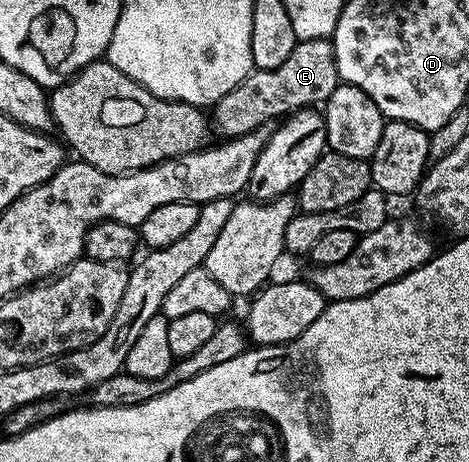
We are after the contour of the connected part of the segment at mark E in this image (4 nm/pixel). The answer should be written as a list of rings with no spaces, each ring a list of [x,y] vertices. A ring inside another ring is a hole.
[[[329,38],[304,40],[297,42],[294,51],[290,53],[285,63],[274,69],[253,68],[252,73],[230,95],[222,95],[222,99],[217,101],[210,109],[210,125],[213,130],[221,133],[221,138],[231,139],[241,137],[247,133],[252,133],[256,129],[265,128],[274,119],[279,120],[288,114],[302,108],[314,107],[327,102],[330,95],[340,84],[337,75],[337,61],[334,57],[334,49]]]

